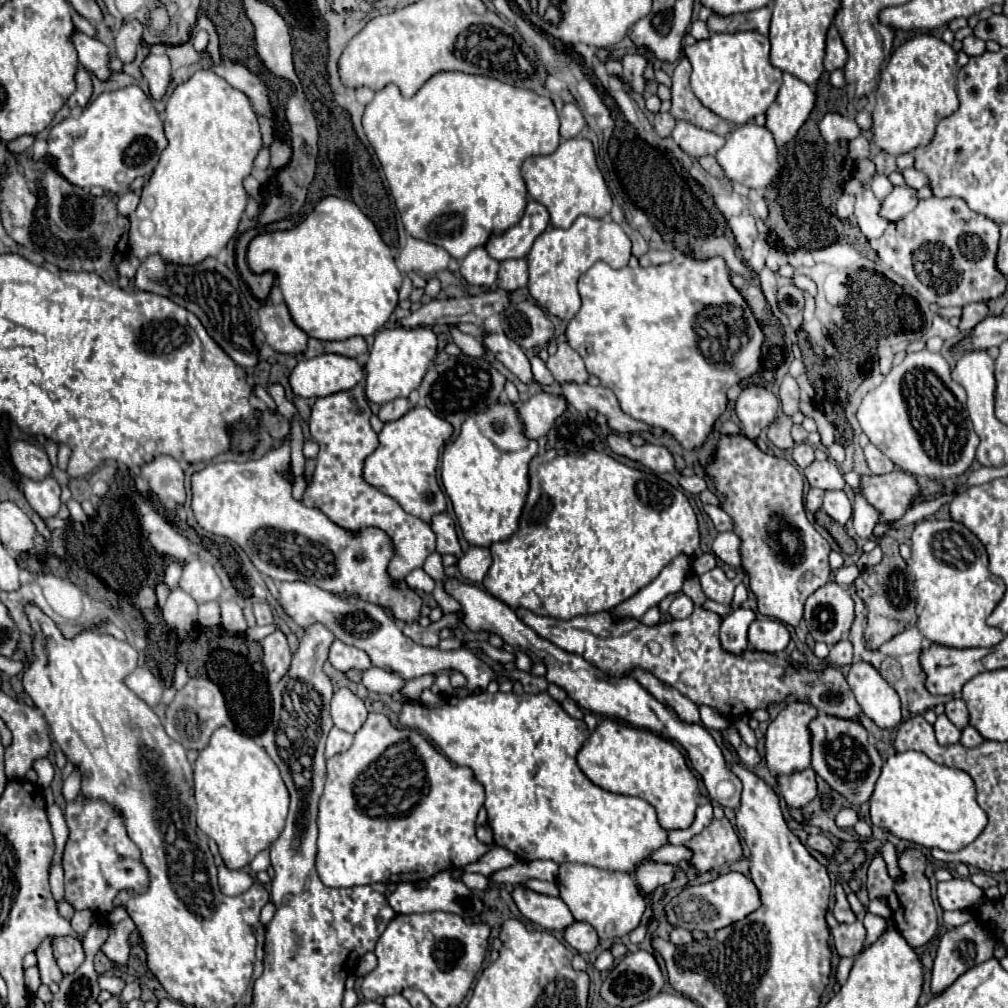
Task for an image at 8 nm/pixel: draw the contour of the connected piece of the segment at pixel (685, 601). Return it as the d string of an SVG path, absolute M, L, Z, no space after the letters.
M685 594L679 596L679 598L675 598L675 600L671 602L671 606L669 606L671 618L687 618L691 612L693 612L693 602L691 602L691 598L685 596Z

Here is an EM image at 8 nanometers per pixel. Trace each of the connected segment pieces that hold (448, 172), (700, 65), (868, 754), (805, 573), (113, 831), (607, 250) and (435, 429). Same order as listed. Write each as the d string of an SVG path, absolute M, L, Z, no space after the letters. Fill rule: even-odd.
M439 72L439 74L431 76L423 84L423 88L411 98L401 96L401 92L395 84L385 86L383 90L379 90L375 94L371 104L365 108L363 130L367 134L369 144L375 148L377 158L383 166L383 172L387 176L391 194L393 194L395 204L397 204L397 210L401 212L401 220L403 220L403 226L405 226L407 234L411 234L417 240L425 240L425 242L443 246L455 260L463 260L473 248L485 246L485 242L489 242L489 238L493 234L503 234L505 230L509 230L509 226L515 226L521 220L521 214L525 212L525 204L527 204L527 188L525 188L525 182L521 178L523 160L529 158L529 156L537 156L537 154L551 154L553 150L557 150L557 146L561 142L557 110L555 110L555 106L549 98L545 102L543 96L539 96L531 90L515 88L515 86L503 84L503 82L499 82L495 78L489 78L489 76L475 76L475 74L463 74L463 72Z
M757 32L711 34L707 40L685 46L683 54L693 66L693 94L703 106L735 126L741 126L763 114L775 102L783 74L769 62L769 48L769 38Z
M819 714L811 724L811 744L813 744L813 754L811 754L811 768L821 776L827 786L841 794L851 806L861 806L865 804L875 788L875 782L881 774L883 760L873 744L869 744L869 734L863 728L861 722L857 720L841 720L833 716Z
M723 436L719 442L719 452L713 464L707 466L709 476L715 480L715 488L725 494L723 510L733 518L735 522L735 534L741 536L741 558L743 568L749 574L749 586L755 596L759 596L759 612L777 618L785 624L797 626L797 622L803 618L803 604L809 594L813 594L817 588L821 588L831 574L829 568L829 554L831 546L829 542L815 530L815 526L805 516L803 506L803 478L791 462L785 458L775 458L765 452L761 452L753 440L745 436ZM791 532L797 532L797 544L791 540Z
M79 796L77 802L67 804L65 808L65 820L69 826L69 840L63 854L63 868L65 868L65 898L75 906L75 910L91 908L97 916L107 914L113 910L113 898L119 890L131 888L135 892L145 892L149 884L147 868L141 864L139 848L131 842L131 838L125 832L123 820L115 814L115 810L105 802L83 802Z
M579 216L571 228L547 228L533 244L527 254L529 264L529 292L541 308L551 316L561 320L573 318L581 308L581 296L577 292L577 280L595 262L607 262L611 268L625 268L631 258L631 240L623 228L613 220L597 220L589 216Z
M415 406L399 420L387 422L379 432L377 450L365 460L363 476L379 492L397 500L405 512L419 516L429 522L433 514L445 512L445 494L437 482L439 452L445 442L453 436L453 426L445 418L433 414L429 408Z

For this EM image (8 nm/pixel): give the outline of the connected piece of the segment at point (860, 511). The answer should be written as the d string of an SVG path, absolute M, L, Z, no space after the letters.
M855 496L855 506L853 506L855 534L867 540L873 534L873 528L877 522L879 522L879 512L873 506L869 506L861 496Z

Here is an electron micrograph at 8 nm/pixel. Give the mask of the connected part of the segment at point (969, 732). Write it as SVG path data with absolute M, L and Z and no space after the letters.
M967 726L961 730L961 744L965 748L977 748L981 746L981 742L983 742L983 736L973 726Z

